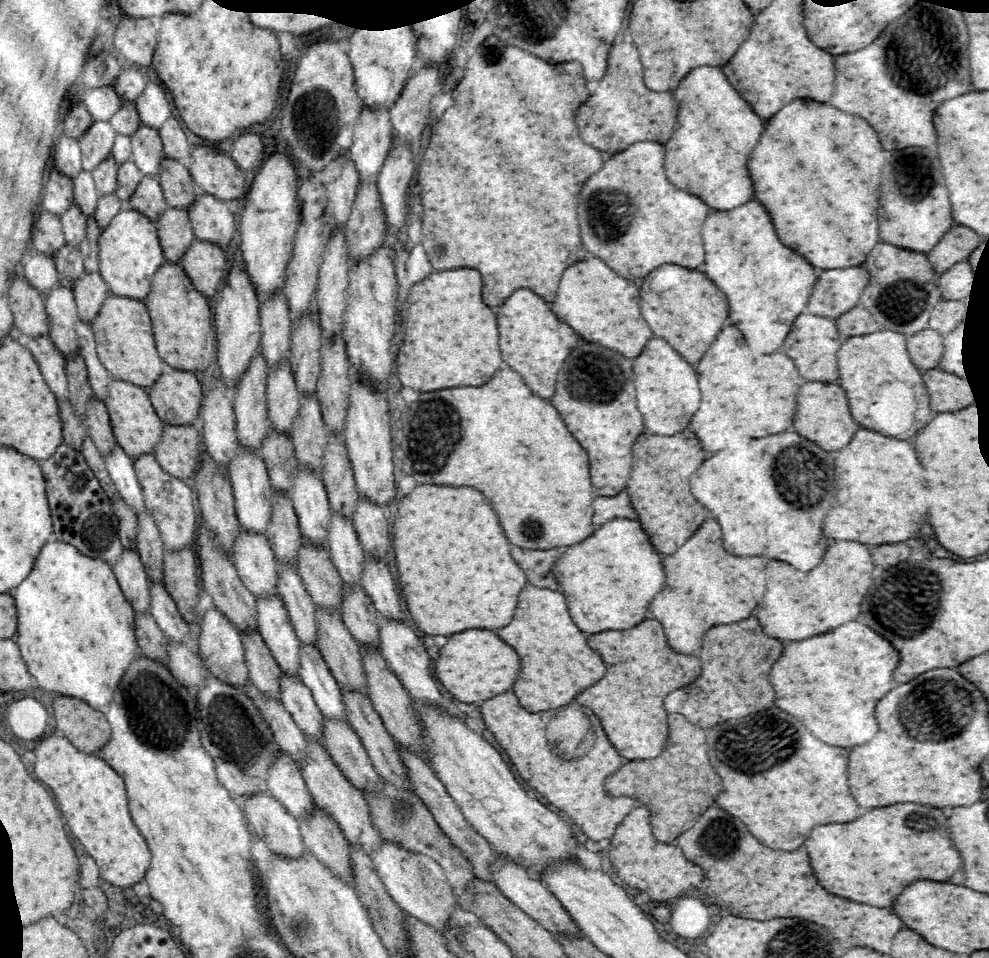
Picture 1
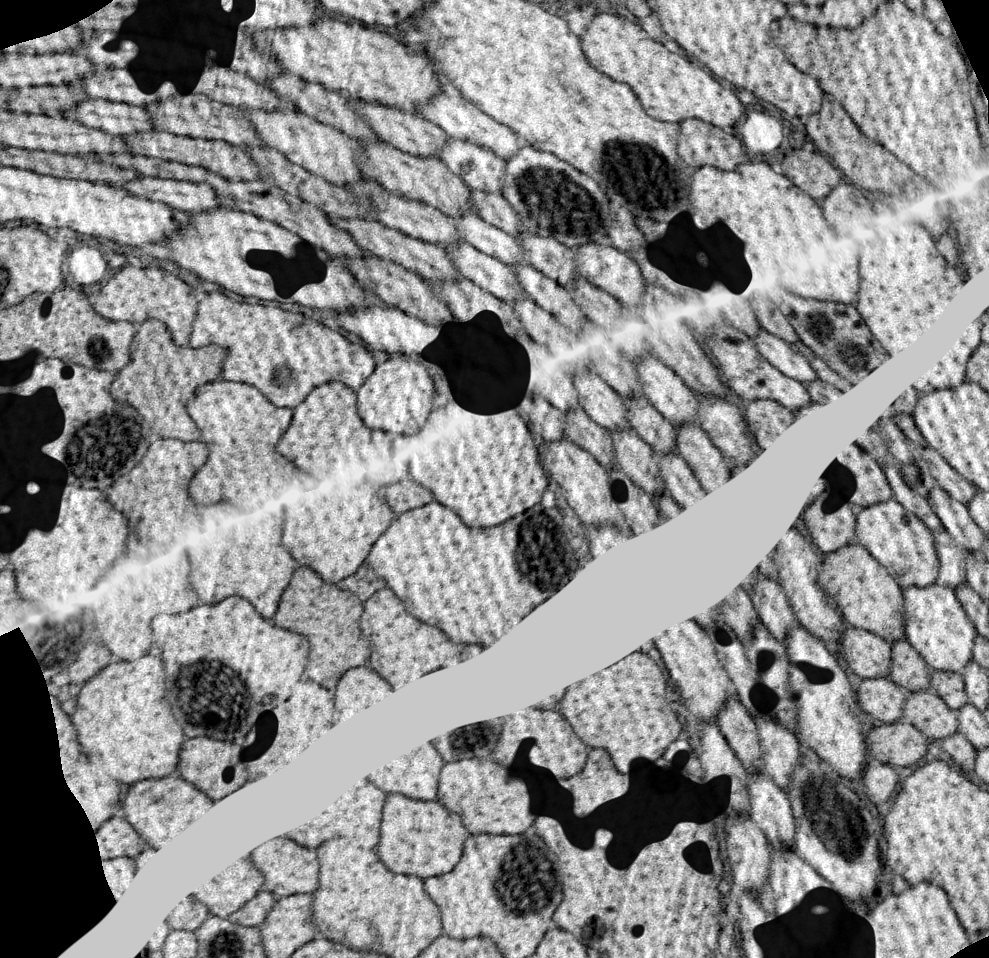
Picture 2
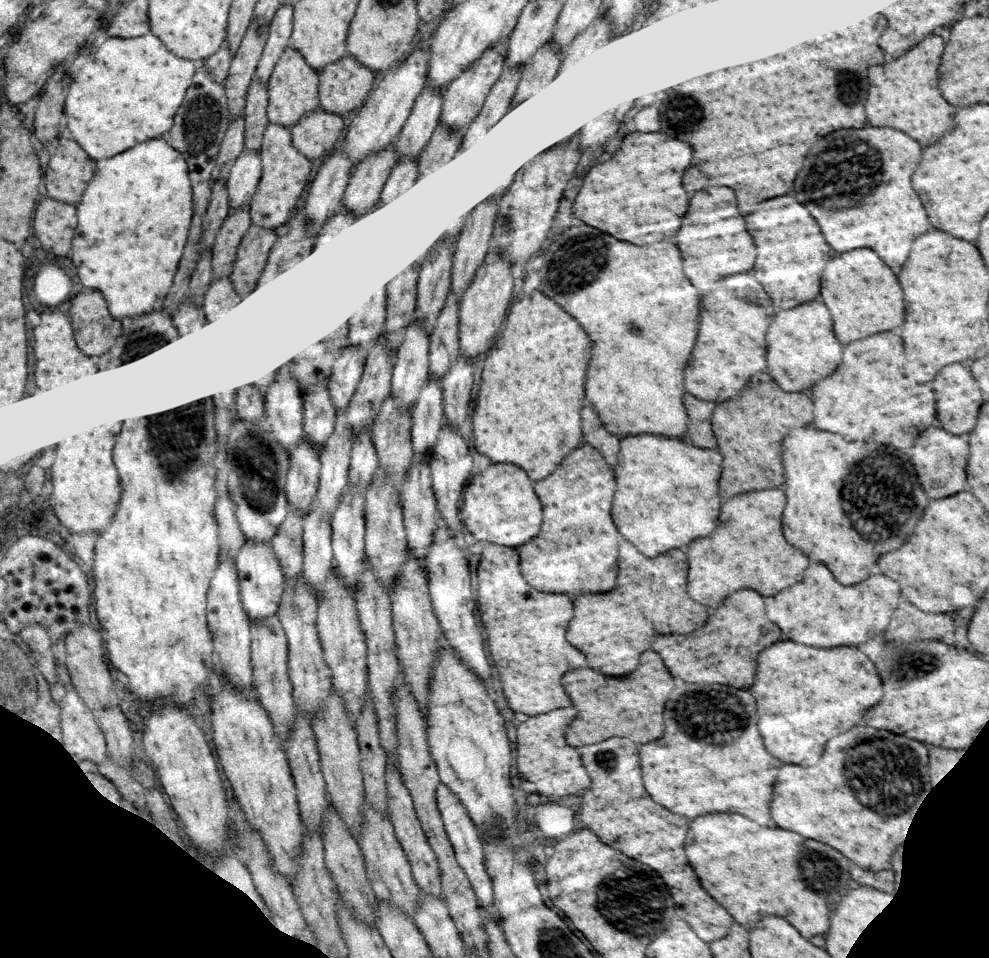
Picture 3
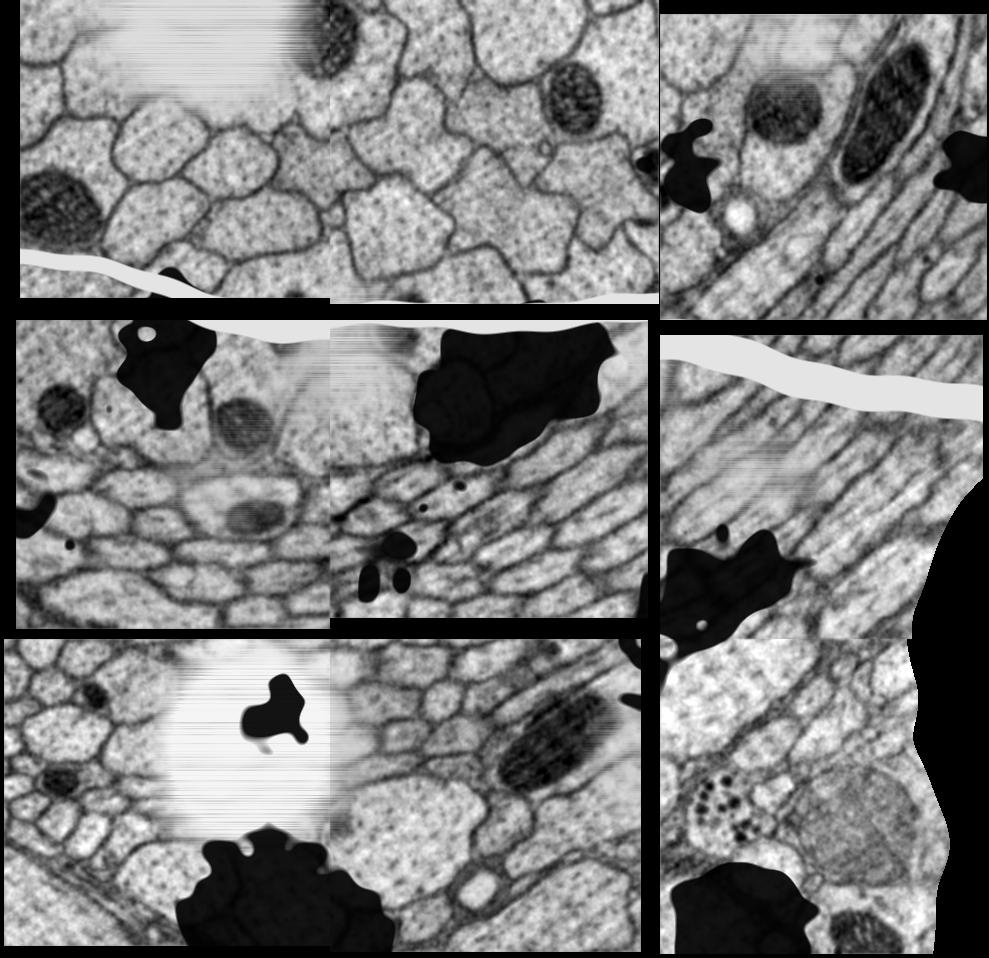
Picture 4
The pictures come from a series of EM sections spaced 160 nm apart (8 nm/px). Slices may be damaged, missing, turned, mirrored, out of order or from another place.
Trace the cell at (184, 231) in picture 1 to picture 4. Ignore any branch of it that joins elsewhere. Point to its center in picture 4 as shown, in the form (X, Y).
(50, 687)

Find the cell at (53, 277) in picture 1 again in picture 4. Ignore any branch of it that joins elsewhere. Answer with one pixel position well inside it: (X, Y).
(92, 830)

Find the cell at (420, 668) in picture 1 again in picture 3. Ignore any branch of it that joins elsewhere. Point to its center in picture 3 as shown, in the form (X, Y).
(449, 578)

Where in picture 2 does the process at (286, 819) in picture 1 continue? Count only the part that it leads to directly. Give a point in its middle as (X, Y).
(460, 118)

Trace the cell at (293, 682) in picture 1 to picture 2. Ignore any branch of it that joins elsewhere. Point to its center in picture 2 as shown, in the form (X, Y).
(483, 236)

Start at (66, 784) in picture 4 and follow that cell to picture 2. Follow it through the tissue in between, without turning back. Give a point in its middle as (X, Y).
(978, 611)

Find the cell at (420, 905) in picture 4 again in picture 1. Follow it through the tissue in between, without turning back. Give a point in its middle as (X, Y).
(6, 669)

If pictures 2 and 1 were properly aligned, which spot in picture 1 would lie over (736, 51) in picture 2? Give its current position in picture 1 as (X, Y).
(24, 812)

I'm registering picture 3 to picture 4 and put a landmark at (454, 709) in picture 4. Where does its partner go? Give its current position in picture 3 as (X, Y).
(257, 395)

